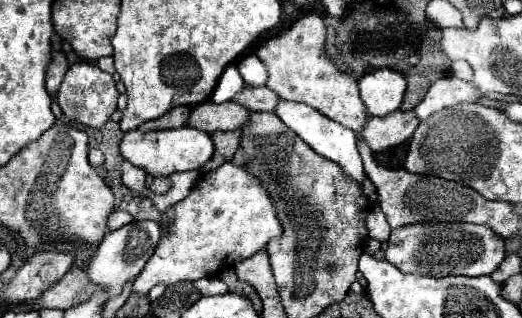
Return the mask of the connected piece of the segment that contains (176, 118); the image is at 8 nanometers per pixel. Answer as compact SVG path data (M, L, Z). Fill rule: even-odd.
M177 106L177 108L171 108L165 116L157 118L157 120L149 120L145 124L139 126L141 132L149 132L149 130L165 130L165 128L181 128L185 126L189 118L189 108L187 106Z

